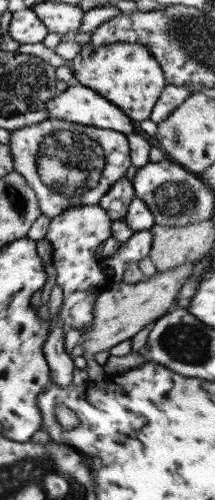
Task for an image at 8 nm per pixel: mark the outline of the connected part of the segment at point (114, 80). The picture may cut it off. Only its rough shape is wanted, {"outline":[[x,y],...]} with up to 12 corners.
{"outline":[[137,43],[80,45],[72,77],[135,123],[166,86]]}

